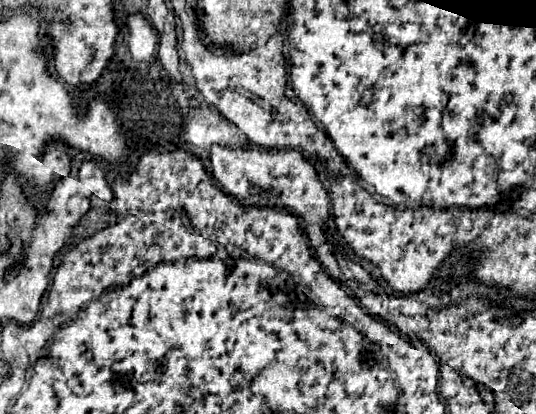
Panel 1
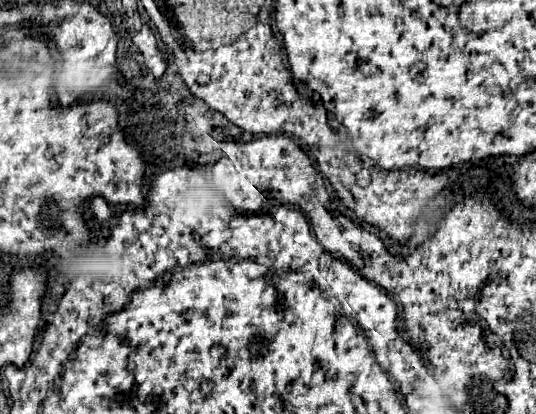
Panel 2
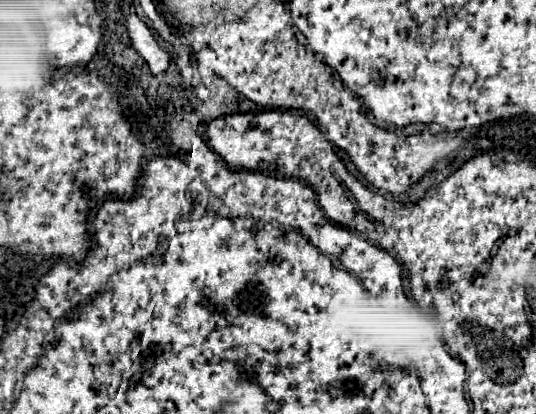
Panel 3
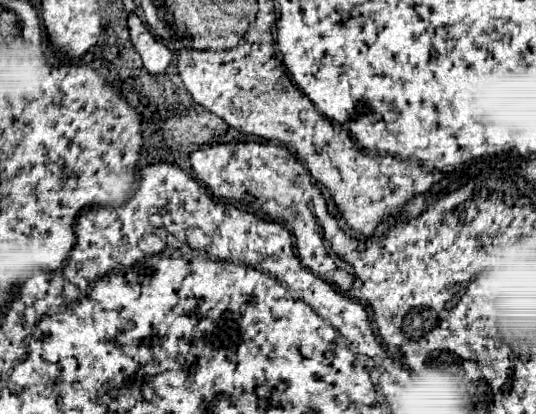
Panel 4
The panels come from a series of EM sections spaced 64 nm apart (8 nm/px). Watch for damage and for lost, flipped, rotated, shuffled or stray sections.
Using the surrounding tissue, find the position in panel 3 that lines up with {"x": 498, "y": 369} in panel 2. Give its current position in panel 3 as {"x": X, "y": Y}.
{"x": 510, "y": 330}

